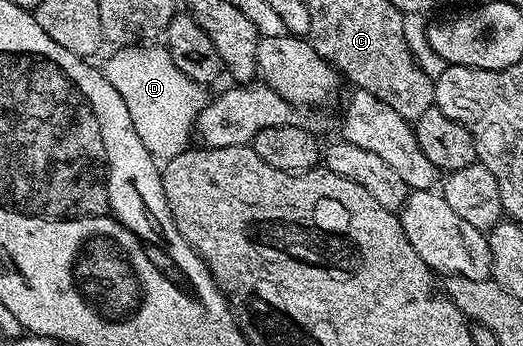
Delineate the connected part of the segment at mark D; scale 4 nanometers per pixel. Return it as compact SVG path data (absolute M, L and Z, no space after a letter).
M155 46L116 47L101 71L109 86L125 98L129 118L133 118L133 130L137 130L137 138L145 142L145 150L149 150L156 161L166 162L187 151L199 111L209 103L209 95L204 85L193 82L177 68L166 47L151 47Z

